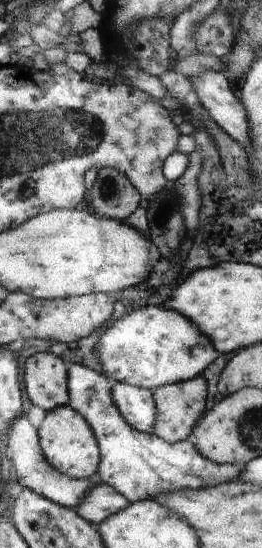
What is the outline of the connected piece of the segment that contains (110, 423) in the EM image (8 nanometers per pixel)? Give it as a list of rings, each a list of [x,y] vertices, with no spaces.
[[[73,364],[70,370],[71,406],[77,409],[93,426],[101,445],[101,469],[98,475],[124,495],[129,503],[156,498],[162,494],[202,488],[213,488],[241,479],[244,465],[219,464],[205,458],[192,442],[170,443],[156,434],[134,429],[122,417],[112,396],[112,379],[87,365]]]

